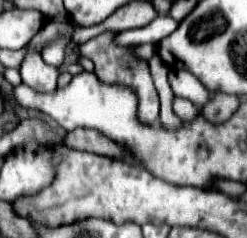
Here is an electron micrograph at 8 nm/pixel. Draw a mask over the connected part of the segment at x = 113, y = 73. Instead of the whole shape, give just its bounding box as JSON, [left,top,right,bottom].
[80,33,160,125]

